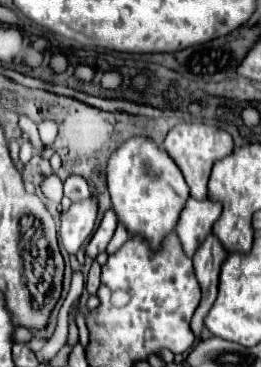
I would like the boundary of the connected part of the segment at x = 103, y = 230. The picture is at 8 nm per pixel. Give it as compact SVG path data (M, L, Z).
M107 210L107 212L103 214L103 220L101 220L101 224L99 224L97 232L93 234L93 238L91 238L89 246L85 248L87 256L95 258L99 252L103 252L103 250L107 248L107 244L109 244L111 236L113 236L113 232L115 232L115 226L117 226L117 216L115 216L115 212L113 212L113 210Z

